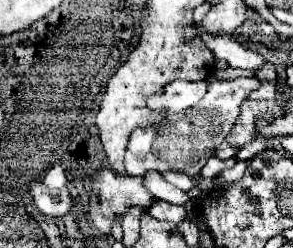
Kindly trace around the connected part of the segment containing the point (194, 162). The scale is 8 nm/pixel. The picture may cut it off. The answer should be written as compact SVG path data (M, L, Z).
M209 78L209 90L205 98L185 110L183 114L175 114L167 118L163 124L153 126L149 130L135 130L127 154L124 156L124 167L129 176L143 176L151 170L157 172L182 172L187 176L197 176L205 162L215 154L211 144L217 144L217 138L225 138L235 126L241 110L241 102L259 88L259 80L255 78L237 78L237 80L215 80Z

